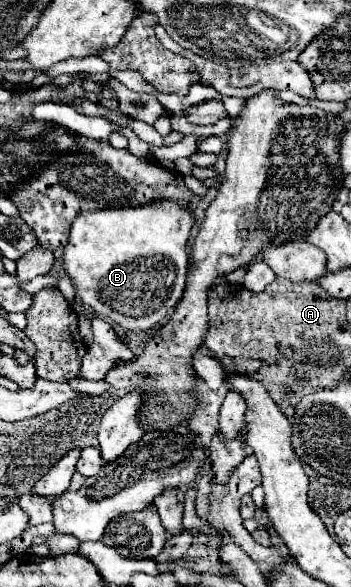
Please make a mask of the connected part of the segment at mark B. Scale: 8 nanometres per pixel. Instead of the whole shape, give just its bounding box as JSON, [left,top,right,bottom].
[65,202,195,332]

